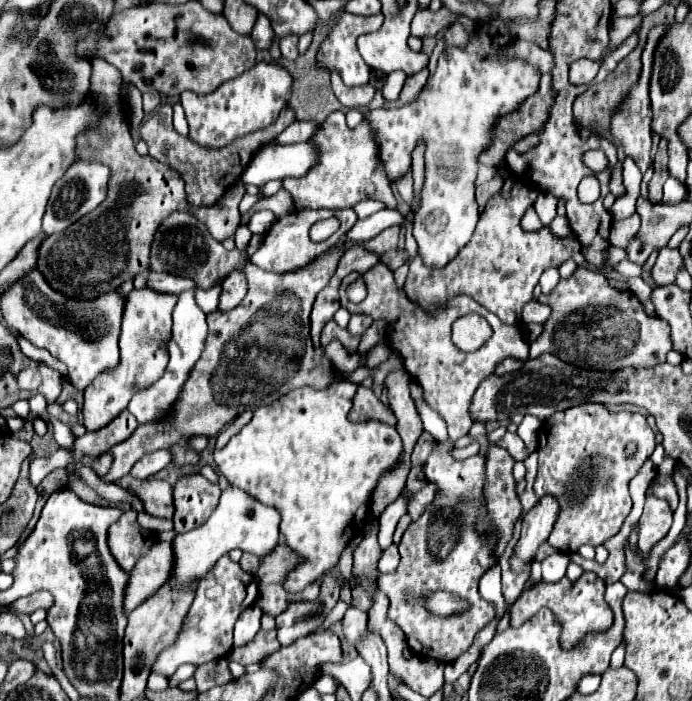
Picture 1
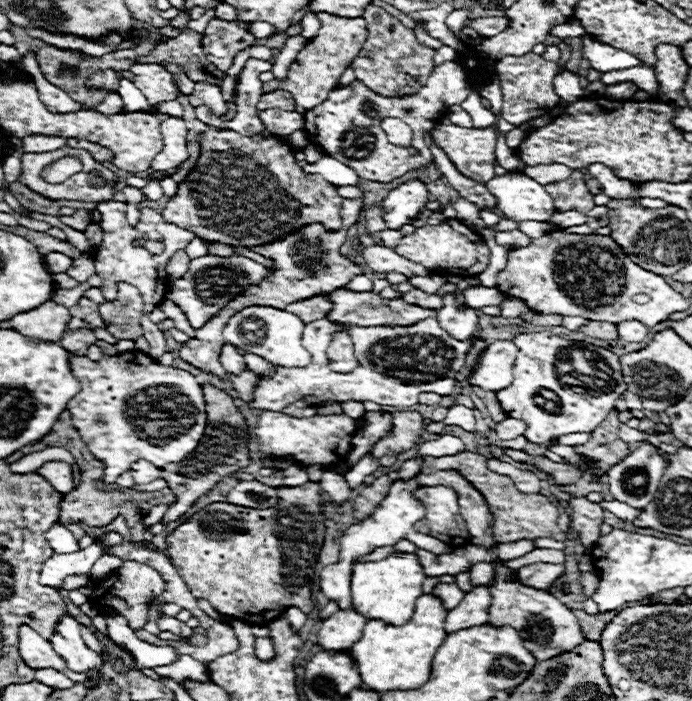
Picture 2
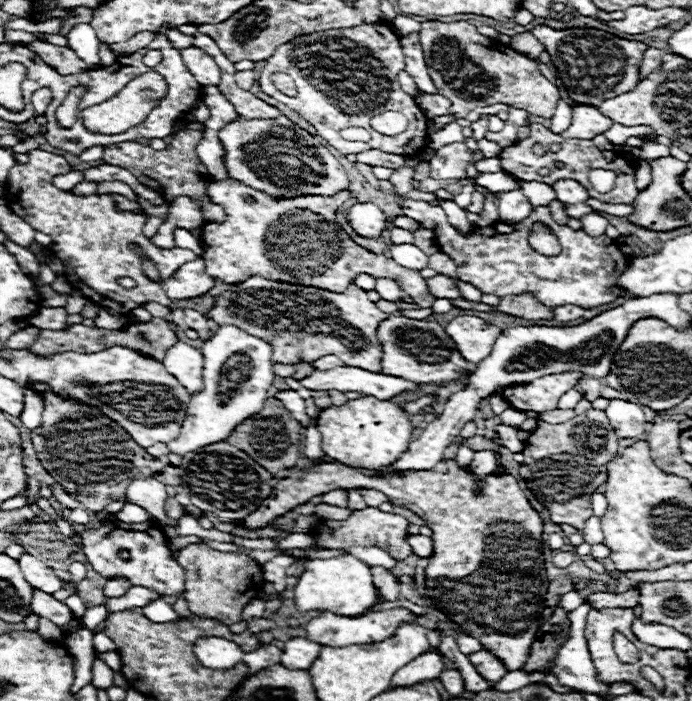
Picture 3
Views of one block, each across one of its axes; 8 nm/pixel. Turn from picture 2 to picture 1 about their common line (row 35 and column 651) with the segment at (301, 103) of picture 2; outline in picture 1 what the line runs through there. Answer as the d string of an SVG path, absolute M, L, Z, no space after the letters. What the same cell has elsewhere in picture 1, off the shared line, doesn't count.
M578 266L568 280L560 280L544 302L552 306L552 314L544 332L530 344L530 358L550 352L578 368L616 372L628 366L652 368L662 364L672 348L666 320L646 316L632 292L610 288L602 274L590 272L584 266Z

